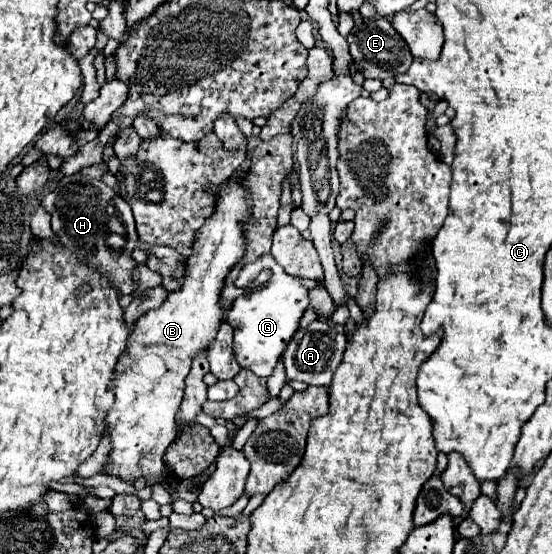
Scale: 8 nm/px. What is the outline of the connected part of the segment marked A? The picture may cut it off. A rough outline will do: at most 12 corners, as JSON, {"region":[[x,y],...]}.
{"region":[[315,320],[285,354],[289,380],[329,386],[347,336]]}

